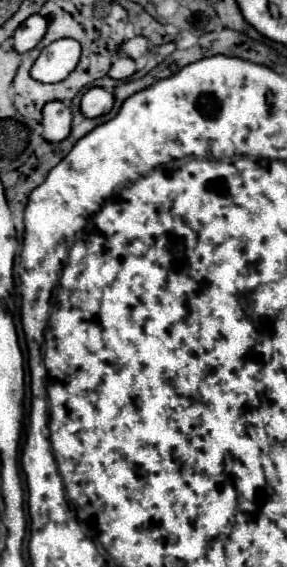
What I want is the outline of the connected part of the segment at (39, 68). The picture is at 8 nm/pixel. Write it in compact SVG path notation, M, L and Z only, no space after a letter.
M73 38L57 40L43 48L41 56L31 68L31 76L39 82L61 82L77 66L81 58L81 44Z

